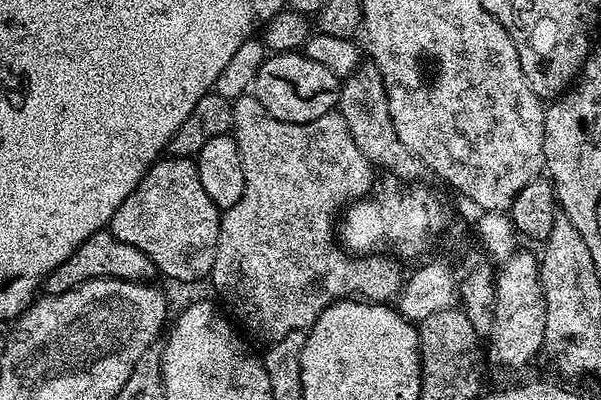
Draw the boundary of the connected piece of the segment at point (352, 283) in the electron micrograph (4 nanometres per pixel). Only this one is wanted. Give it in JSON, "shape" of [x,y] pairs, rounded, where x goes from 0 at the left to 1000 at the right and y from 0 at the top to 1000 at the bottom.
{"shape":[[[421,233],[401,238],[398,248],[388,250],[386,265],[389,270],[386,335],[399,373],[399,403],[406,413],[406,483],[399,493],[399,503],[393,503],[393,513],[378,518],[368,530],[366,583],[359,603],[359,653],[353,663],[346,698],[348,705],[356,705],[364,743],[376,755],[374,775],[388,790],[394,815],[404,830],[408,830],[406,825],[418,828],[426,845],[443,848],[444,860],[453,860],[466,853],[466,843],[479,843],[479,833],[514,828],[516,815],[532,793],[532,783],[539,783],[539,773],[546,773],[546,763],[561,758],[564,748],[597,738],[604,750],[626,758],[661,750],[672,715],[672,685],[669,688],[667,673],[661,668],[664,660],[654,645],[641,648],[636,640],[641,635],[636,633],[609,633],[601,643],[591,643],[571,625],[559,605],[559,550],[564,545],[566,530],[577,513],[611,495],[626,468],[626,455],[622,458],[624,420],[617,418],[614,403],[606,393],[606,383],[599,383],[599,373],[592,373],[592,353],[586,353],[586,333],[579,333],[579,303],[572,303],[572,293],[562,285],[561,275],[554,275],[539,293],[526,293],[526,303],[474,308],[459,293],[444,288],[439,263],[433,263],[433,253]]]}

